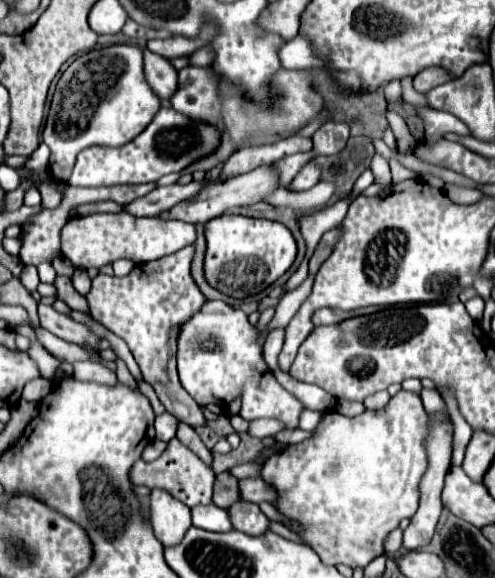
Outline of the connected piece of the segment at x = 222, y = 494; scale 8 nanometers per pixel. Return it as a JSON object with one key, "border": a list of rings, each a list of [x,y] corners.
{"border":[[[229,472],[217,474],[217,480],[215,480],[215,500],[213,500],[213,504],[227,510],[235,502],[239,502],[239,500],[241,500],[239,480],[235,476],[231,476]]]}

